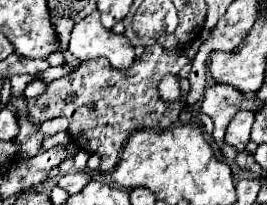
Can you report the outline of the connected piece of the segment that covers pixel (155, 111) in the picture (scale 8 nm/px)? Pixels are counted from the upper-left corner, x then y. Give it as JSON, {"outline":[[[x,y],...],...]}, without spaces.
{"outline":[[[151,45],[145,49],[145,55],[135,61],[133,67],[117,71],[109,65],[107,59],[93,59],[81,63],[73,73],[51,81],[47,91],[35,99],[27,99],[29,119],[33,123],[43,123],[49,117],[67,117],[69,135],[73,137],[79,149],[101,155],[101,171],[109,173],[115,169],[119,151],[133,131],[139,129],[167,129],[179,119],[179,113],[185,109],[185,99],[190,89],[186,78],[180,78],[181,101],[165,103],[159,97],[157,85],[163,75],[179,73],[183,65],[191,59],[181,51],[165,51],[161,45]]]}

